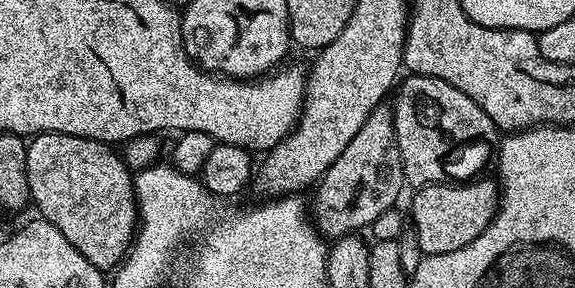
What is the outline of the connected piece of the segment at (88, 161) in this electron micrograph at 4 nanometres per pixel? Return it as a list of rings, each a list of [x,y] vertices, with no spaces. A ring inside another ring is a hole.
[[[42,132],[26,145],[26,173],[28,190],[33,207],[38,207],[37,215],[52,222],[92,266],[103,270],[117,269],[126,259],[138,231],[138,202],[134,199],[134,176],[126,167],[126,161],[118,156],[111,145],[93,140],[69,136],[63,132]]]

